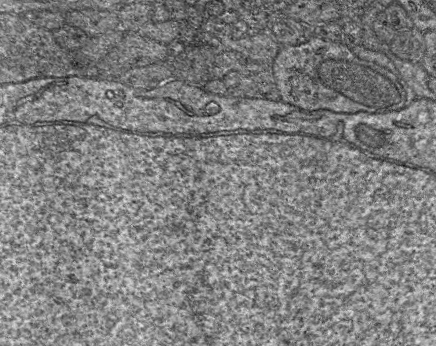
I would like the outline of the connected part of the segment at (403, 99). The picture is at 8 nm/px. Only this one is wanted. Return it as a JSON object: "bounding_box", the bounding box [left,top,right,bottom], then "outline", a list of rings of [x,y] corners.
{"bounding_box":[270,36,416,113],"outline":[[[310,36],[299,45],[281,45],[270,66],[280,100],[306,111],[384,113],[408,106],[416,96],[398,75],[371,61],[360,59],[343,42]]]}

